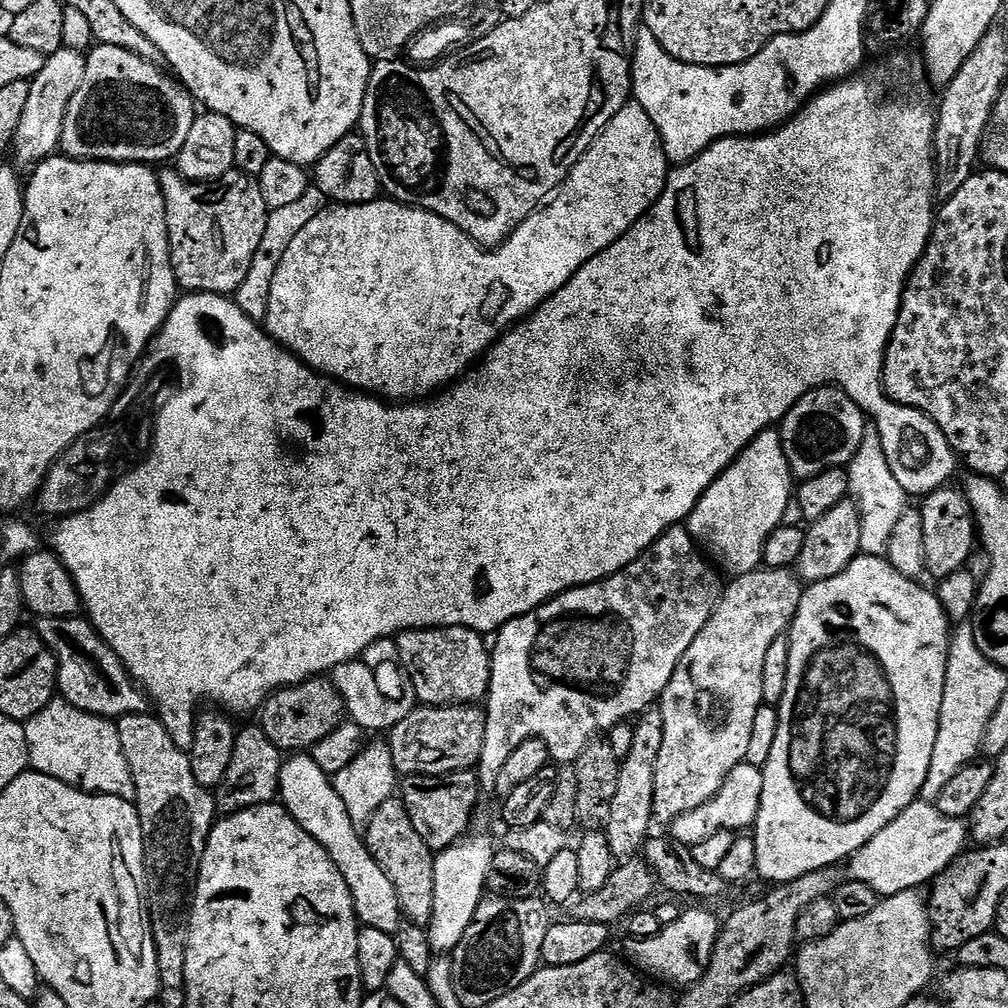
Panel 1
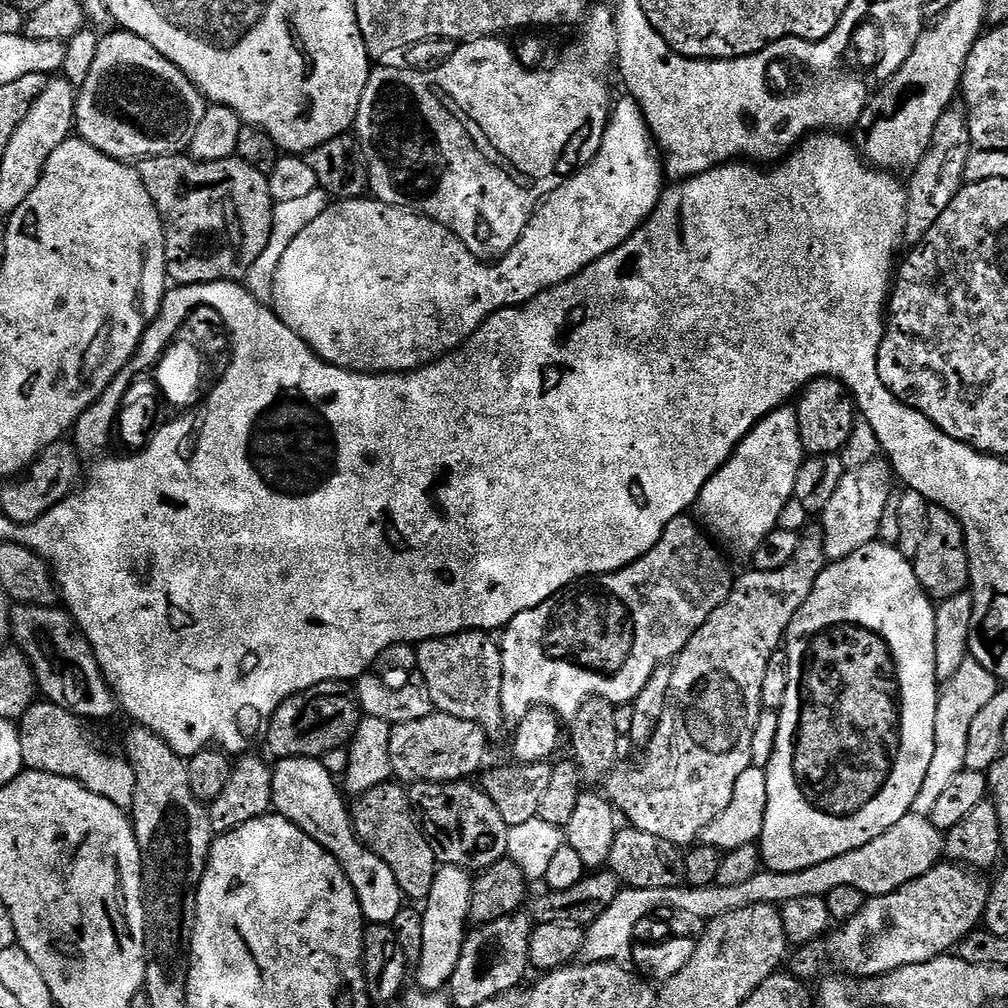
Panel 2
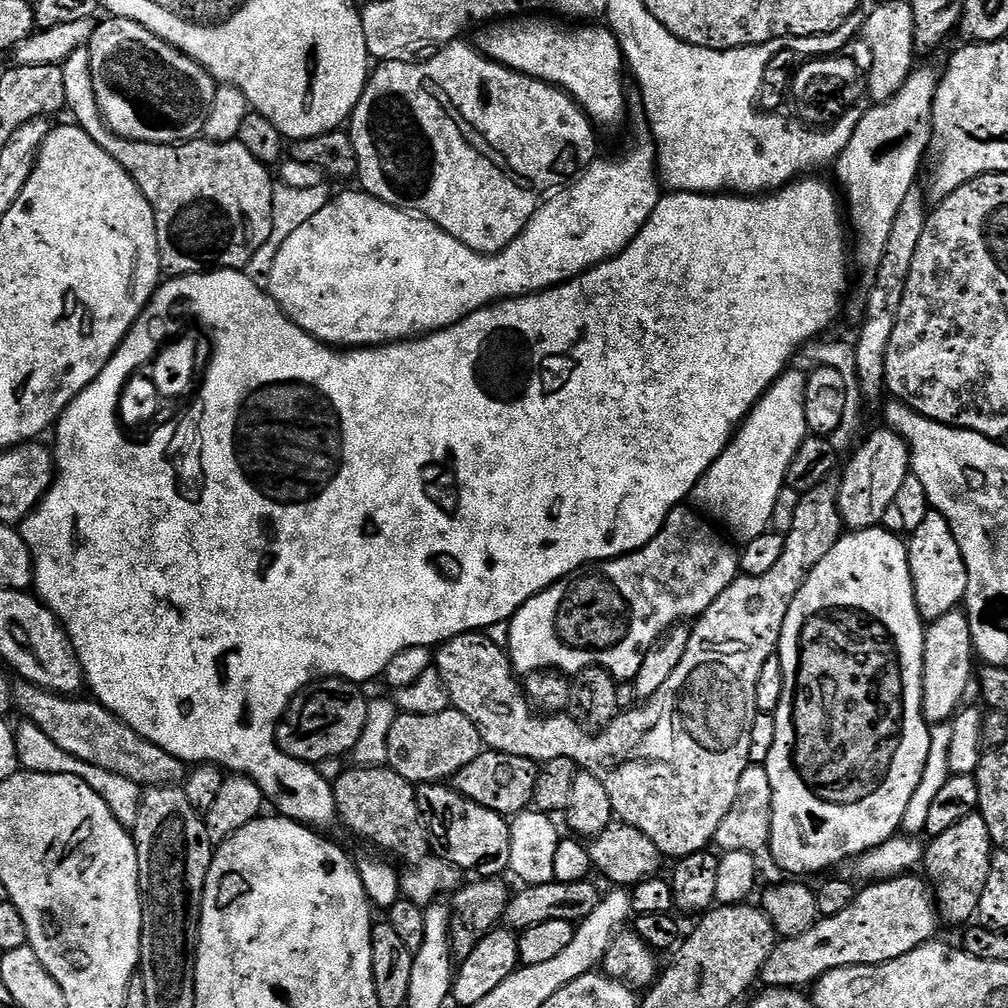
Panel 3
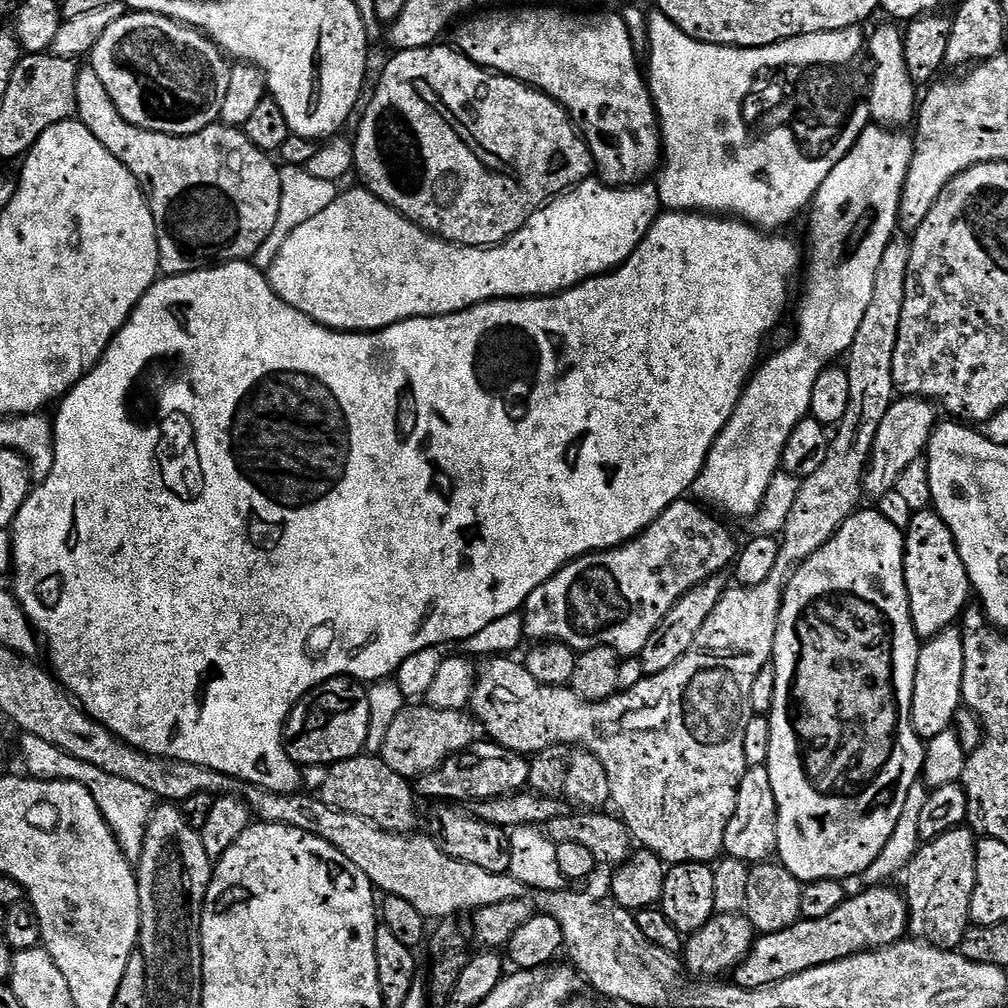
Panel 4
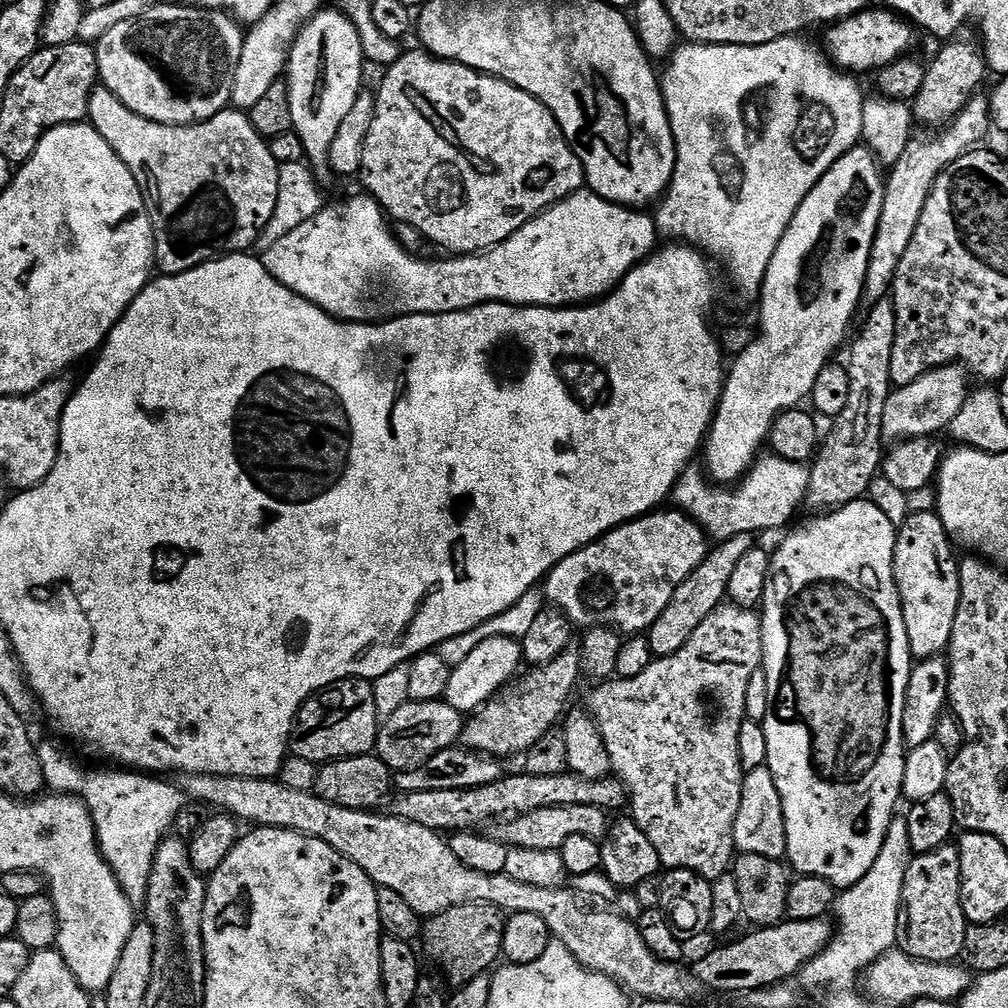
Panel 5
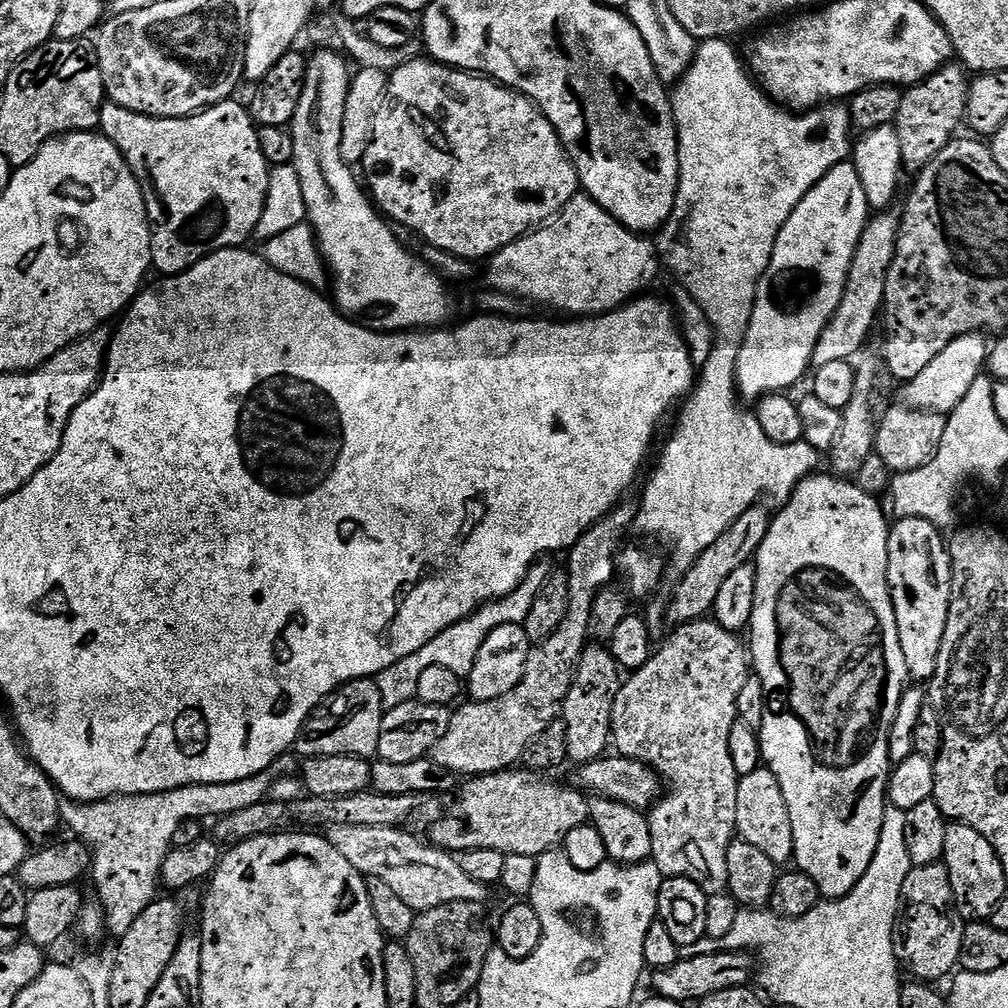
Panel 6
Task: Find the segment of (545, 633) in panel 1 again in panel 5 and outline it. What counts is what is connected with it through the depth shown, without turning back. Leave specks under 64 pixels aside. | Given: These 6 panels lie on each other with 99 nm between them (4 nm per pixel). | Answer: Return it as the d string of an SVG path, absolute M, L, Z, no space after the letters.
M657 510L640 516L629 524L620 524L605 536L579 548L552 567L542 584L542 591L551 607L564 613L569 624L580 630L615 628L621 634L644 634L670 606L674 590L690 578L690 574L708 557L710 537L686 512Z

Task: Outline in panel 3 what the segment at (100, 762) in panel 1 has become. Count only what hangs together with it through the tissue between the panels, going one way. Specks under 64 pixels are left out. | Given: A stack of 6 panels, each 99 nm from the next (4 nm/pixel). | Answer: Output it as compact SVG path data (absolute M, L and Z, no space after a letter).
M26 718L19 722L21 724L15 725L14 728L16 763L23 771L37 772L38 774L70 774L82 778L82 782L86 782L86 786L90 786L90 790L94 790L94 794L98 794L98 798L102 798L102 802L106 802L106 806L110 806L114 818L118 818L118 822L123 828L135 829L142 795L141 785L130 782L130 778L110 774L110 770L90 766L90 762L82 762L78 758L66 754L66 750L54 746L54 742L50 742L50 738L46 738L46 734L42 734L42 730L38 730L38 726L34 726L34 722L30 722Z

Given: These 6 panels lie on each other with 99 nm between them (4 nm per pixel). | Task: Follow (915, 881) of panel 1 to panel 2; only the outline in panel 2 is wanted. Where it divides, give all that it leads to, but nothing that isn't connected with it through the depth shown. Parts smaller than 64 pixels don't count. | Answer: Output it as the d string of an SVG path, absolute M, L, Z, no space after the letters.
M909 814L902 822L894 822L886 834L878 834L874 842L866 842L866 846L858 846L858 850L850 850L846 854L838 854L838 858L830 858L830 862L818 862L818 866L810 866L806 870L793 872L770 872L762 870L754 874L747 882L735 886L681 886L679 888L663 888L662 890L646 890L645 888L621 887L618 898L598 914L593 924L587 925L584 941L580 943L579 959L586 964L597 964L607 960L615 961L620 948L627 949L633 943L634 926L642 922L642 918L659 913L660 908L673 908L676 912L685 912L699 922L707 922L722 914L730 914L730 910L742 910L746 906L762 906L763 904L785 904L790 898L810 898L811 896L828 896L830 890L837 886L855 886L862 894L881 896L890 894L906 882L914 882L922 874L941 863L944 856L945 833L939 832L927 816Z

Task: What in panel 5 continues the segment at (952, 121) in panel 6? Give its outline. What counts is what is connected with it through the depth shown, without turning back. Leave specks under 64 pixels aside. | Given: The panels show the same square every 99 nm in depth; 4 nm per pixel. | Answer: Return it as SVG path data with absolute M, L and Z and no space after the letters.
M953 38L943 45L944 48L931 61L927 61L924 69L922 90L918 90L914 101L914 116L917 121L932 126L947 126L953 118L968 104L973 96L981 91L980 83L990 69L984 58L981 45L971 44L968 40Z

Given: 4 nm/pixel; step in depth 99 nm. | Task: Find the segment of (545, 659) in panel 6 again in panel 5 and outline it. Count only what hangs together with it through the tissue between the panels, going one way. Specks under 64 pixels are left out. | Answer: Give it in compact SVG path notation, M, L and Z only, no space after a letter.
M569 646L565 652L558 654L558 658L554 658L554 662L533 667L529 672L532 673L505 700L489 700L465 723L463 747L497 758L519 757L528 752L530 746L534 746L534 742L542 738L542 734L553 731L561 723L569 707L568 699L571 698L576 683L582 680L579 647Z

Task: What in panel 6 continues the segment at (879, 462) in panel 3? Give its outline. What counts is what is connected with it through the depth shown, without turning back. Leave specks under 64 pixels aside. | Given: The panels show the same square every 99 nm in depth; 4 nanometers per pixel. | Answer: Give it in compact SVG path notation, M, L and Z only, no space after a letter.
M971 332L965 336L954 338L918 378L907 381L900 392L899 403L906 408L913 408L919 412L939 412L947 414L954 411L958 402L966 398L966 393L974 382L985 371L990 355L990 340L984 332Z

